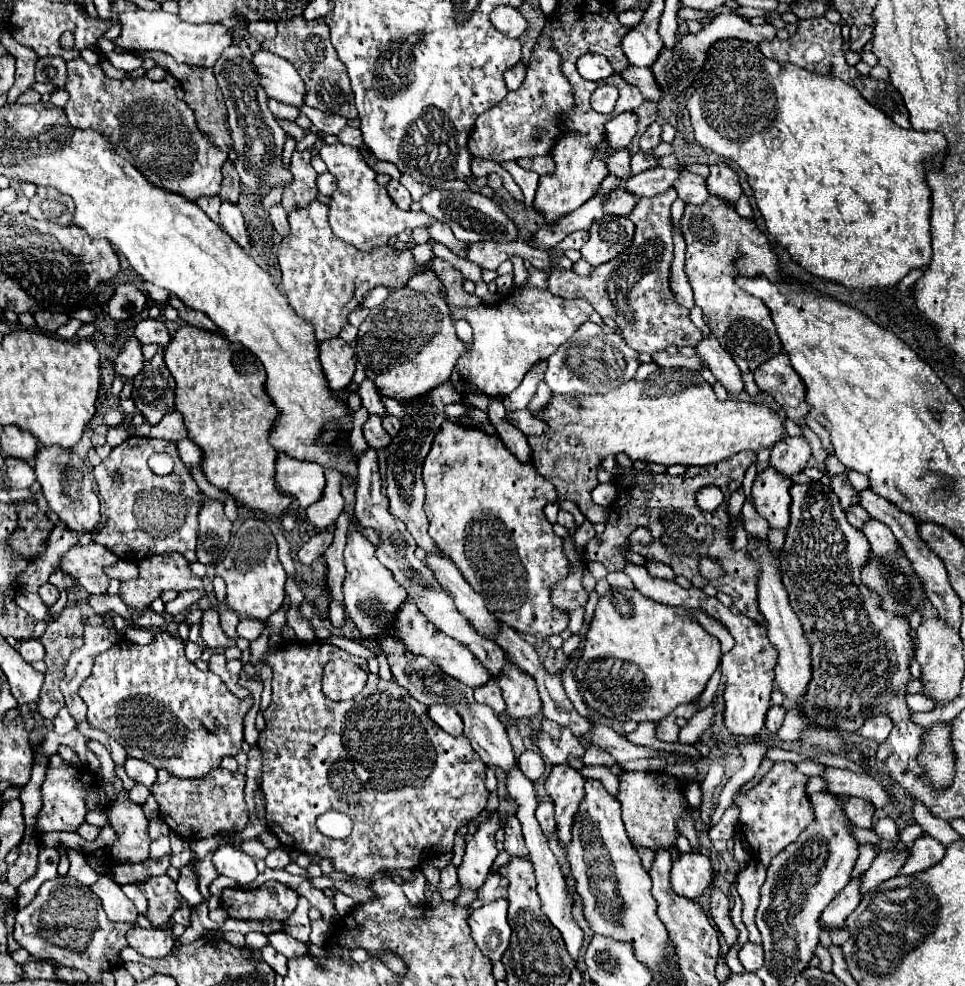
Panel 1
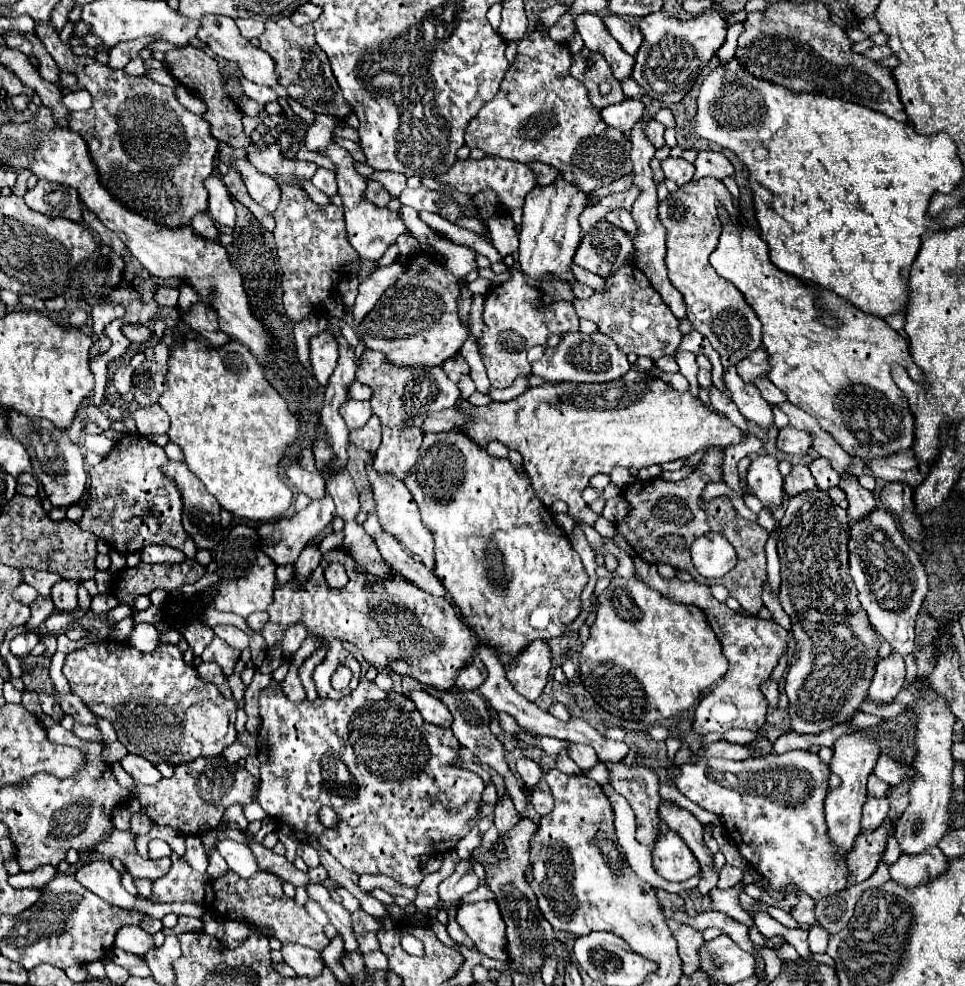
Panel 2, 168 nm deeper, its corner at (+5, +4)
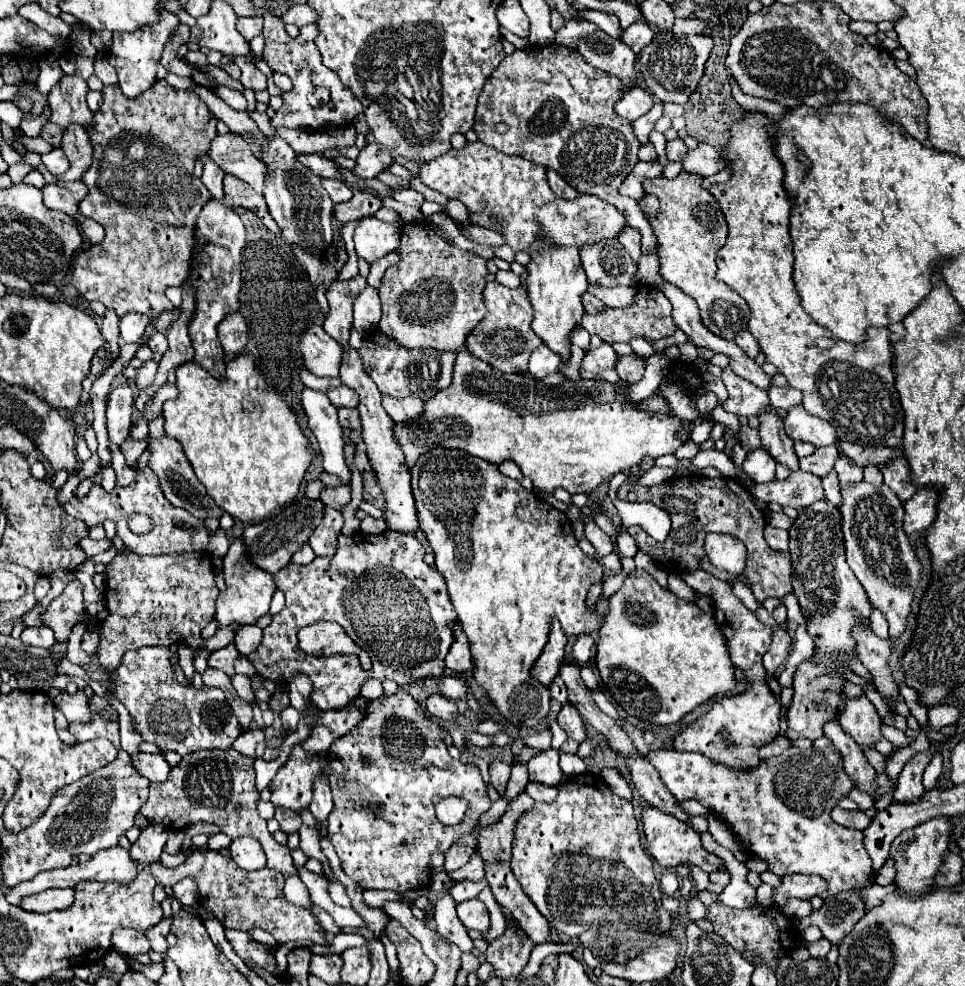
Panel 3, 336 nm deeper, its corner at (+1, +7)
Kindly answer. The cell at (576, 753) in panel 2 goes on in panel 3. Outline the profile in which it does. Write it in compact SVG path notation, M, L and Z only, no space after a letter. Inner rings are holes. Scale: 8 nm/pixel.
M565 704L557 716L557 722L559 726L567 732L567 736L575 742L583 742L587 736L585 736L585 724L577 712L577 708L573 704Z

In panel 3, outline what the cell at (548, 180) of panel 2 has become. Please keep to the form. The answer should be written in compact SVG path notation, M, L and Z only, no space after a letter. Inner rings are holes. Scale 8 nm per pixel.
M549 170L547 172L547 178L549 178L549 186L551 186L551 190L559 196L559 198L567 198L567 200L571 200L571 198L577 198L577 190L573 190L555 170Z

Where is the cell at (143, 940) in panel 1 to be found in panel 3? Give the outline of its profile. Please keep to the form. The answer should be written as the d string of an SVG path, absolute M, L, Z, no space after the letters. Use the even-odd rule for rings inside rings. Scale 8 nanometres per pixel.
M121 928L113 932L113 948L121 954L127 956L137 956L137 954L147 954L149 952L149 940L145 934L137 932L137 930L129 930L129 928Z

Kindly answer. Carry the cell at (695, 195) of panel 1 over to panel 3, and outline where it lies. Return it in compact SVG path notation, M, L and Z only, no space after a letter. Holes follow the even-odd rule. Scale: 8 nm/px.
M675 138L675 140L667 142L667 156L669 156L671 162L681 162L683 156L685 156L685 152L687 152L687 148L685 148L685 144L683 144L681 138Z

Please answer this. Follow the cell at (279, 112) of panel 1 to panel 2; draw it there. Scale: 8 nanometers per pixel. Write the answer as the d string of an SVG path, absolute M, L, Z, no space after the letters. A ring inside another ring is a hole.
M241 79L241 85L243 85L243 91L255 99L257 103L265 105L265 103L271 103L271 101L277 101L277 95L271 87L265 87L265 85L257 85L257 83L251 83L249 79Z

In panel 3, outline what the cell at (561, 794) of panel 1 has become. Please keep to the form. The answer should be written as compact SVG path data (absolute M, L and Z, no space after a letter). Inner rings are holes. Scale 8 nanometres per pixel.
M585 772L579 776L567 776L559 786L555 802L535 804L531 812L519 818L511 870L537 910L559 934L569 938L581 936L589 928L623 928L623 924L631 924L631 928L639 932L673 934L675 918L661 906L663 894L653 874L653 860L639 840L633 804L613 794L597 774Z

